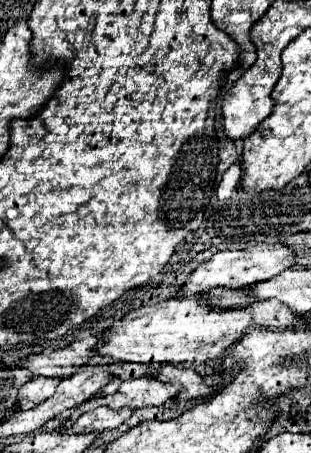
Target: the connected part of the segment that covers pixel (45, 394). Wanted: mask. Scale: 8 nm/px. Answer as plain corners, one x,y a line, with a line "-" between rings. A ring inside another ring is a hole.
34,376
30,382
20,386
18,390
18,404
22,410
28,410
46,398
50,398
60,384
60,378
46,378
46,376

